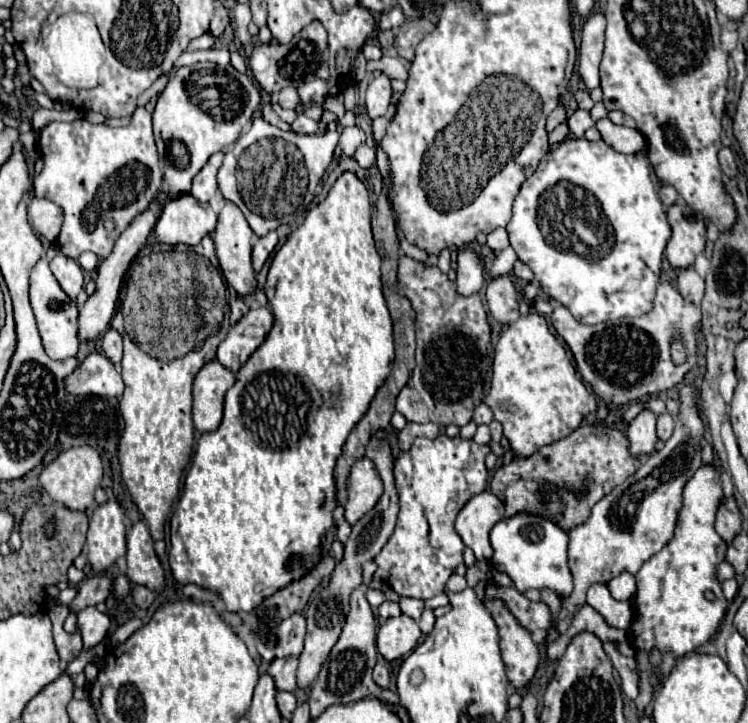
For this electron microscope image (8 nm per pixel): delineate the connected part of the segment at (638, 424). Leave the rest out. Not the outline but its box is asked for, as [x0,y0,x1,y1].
[626,411,658,457]

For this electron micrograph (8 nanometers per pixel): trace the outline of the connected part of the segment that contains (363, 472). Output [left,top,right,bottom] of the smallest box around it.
[344,457,382,525]

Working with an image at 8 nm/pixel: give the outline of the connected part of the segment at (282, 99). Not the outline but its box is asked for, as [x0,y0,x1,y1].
[278,87,300,109]

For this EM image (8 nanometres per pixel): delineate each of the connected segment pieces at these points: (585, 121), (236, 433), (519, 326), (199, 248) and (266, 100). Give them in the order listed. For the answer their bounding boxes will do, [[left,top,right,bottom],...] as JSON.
[[566,109,594,137],[170,173,394,611],[484,313,596,457],[190,235,219,268],[262,91,292,131]]

